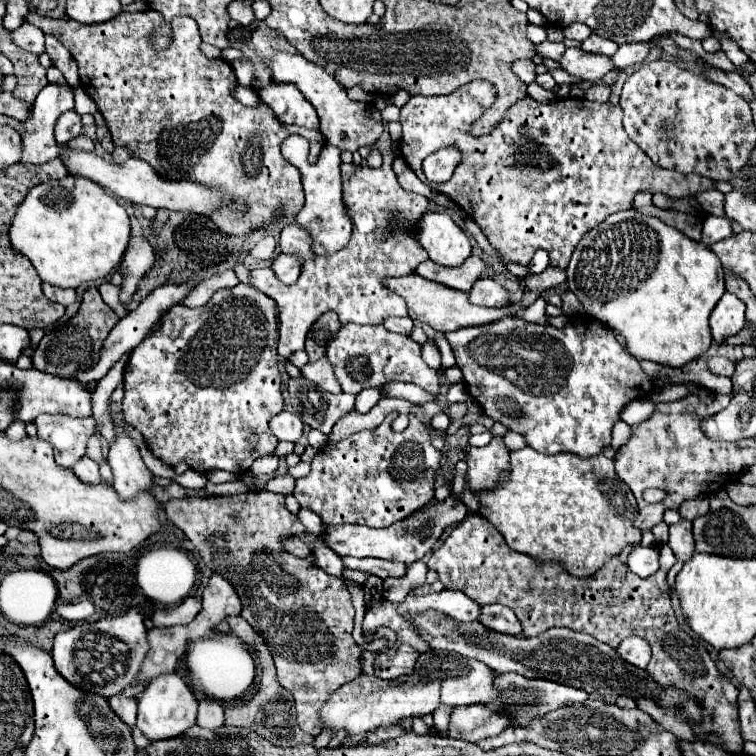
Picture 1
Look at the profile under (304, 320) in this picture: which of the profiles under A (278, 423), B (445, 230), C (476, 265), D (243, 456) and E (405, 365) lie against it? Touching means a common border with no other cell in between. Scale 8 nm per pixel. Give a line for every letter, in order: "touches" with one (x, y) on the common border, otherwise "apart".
A: apart
B: touches (417, 233)
C: touches (420, 264)
D: touches (277, 310)
E: touches (361, 324)

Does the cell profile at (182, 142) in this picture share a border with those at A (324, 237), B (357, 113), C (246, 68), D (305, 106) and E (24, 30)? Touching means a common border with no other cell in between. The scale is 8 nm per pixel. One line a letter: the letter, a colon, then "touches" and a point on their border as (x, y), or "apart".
A: touches (299, 172)
B: touches (323, 135)
C: touches (233, 72)
D: touches (282, 122)
E: touches (36, 25)

